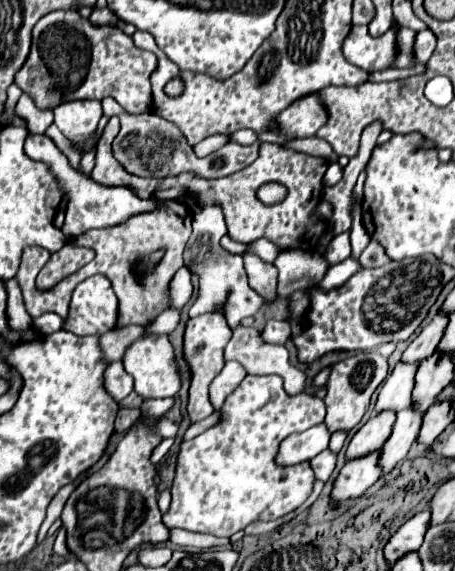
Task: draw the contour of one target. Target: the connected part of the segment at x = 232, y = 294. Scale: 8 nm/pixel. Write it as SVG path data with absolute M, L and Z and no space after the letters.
M194 220L194 232L186 242L184 262L186 266L200 276L200 296L190 308L190 318L196 318L206 312L214 312L214 306L224 304L224 314L228 322L242 322L246 316L256 314L264 302L262 298L248 286L248 278L244 272L242 256L228 254L220 248L220 238L226 234L224 220Z

